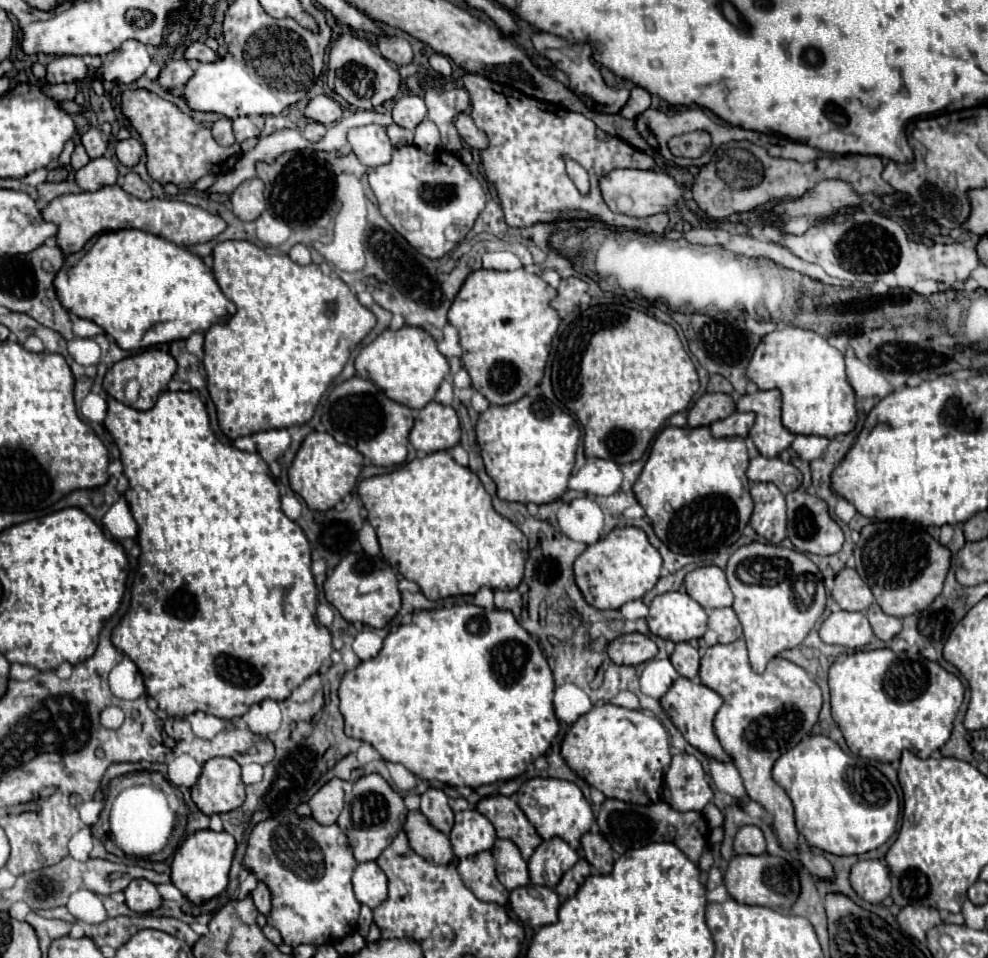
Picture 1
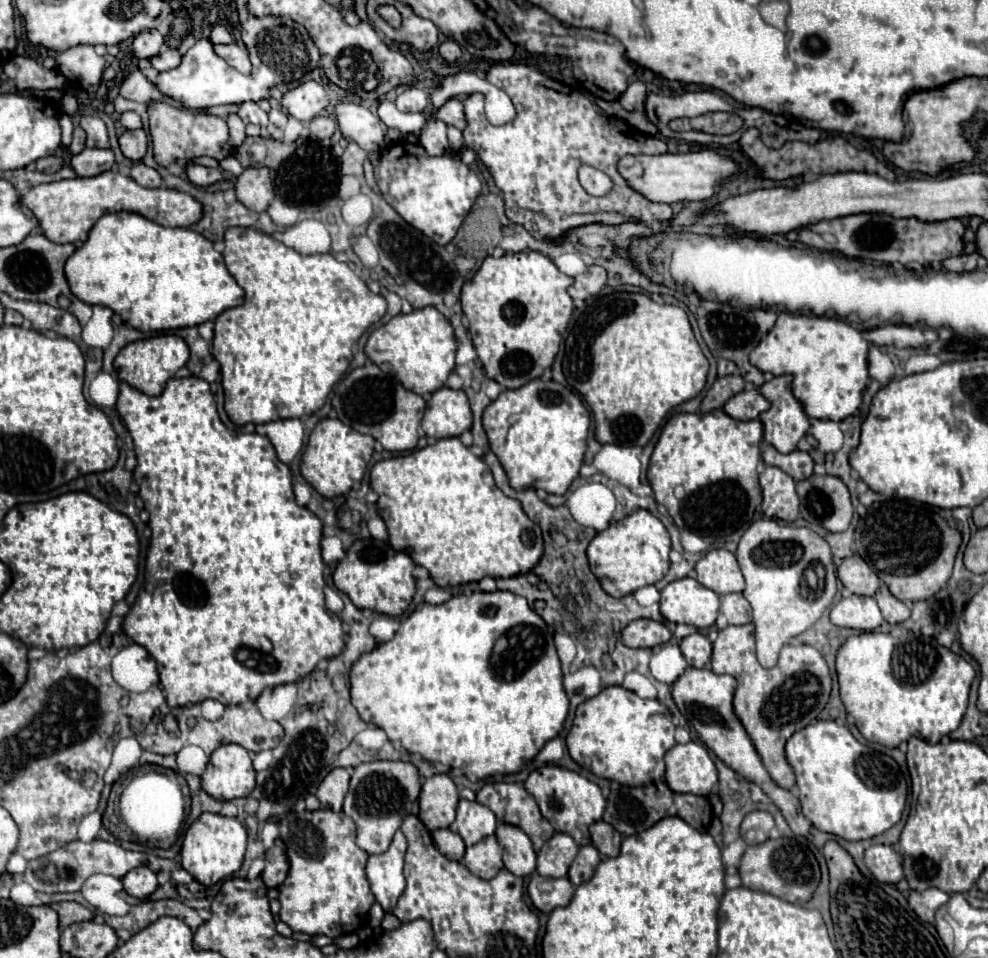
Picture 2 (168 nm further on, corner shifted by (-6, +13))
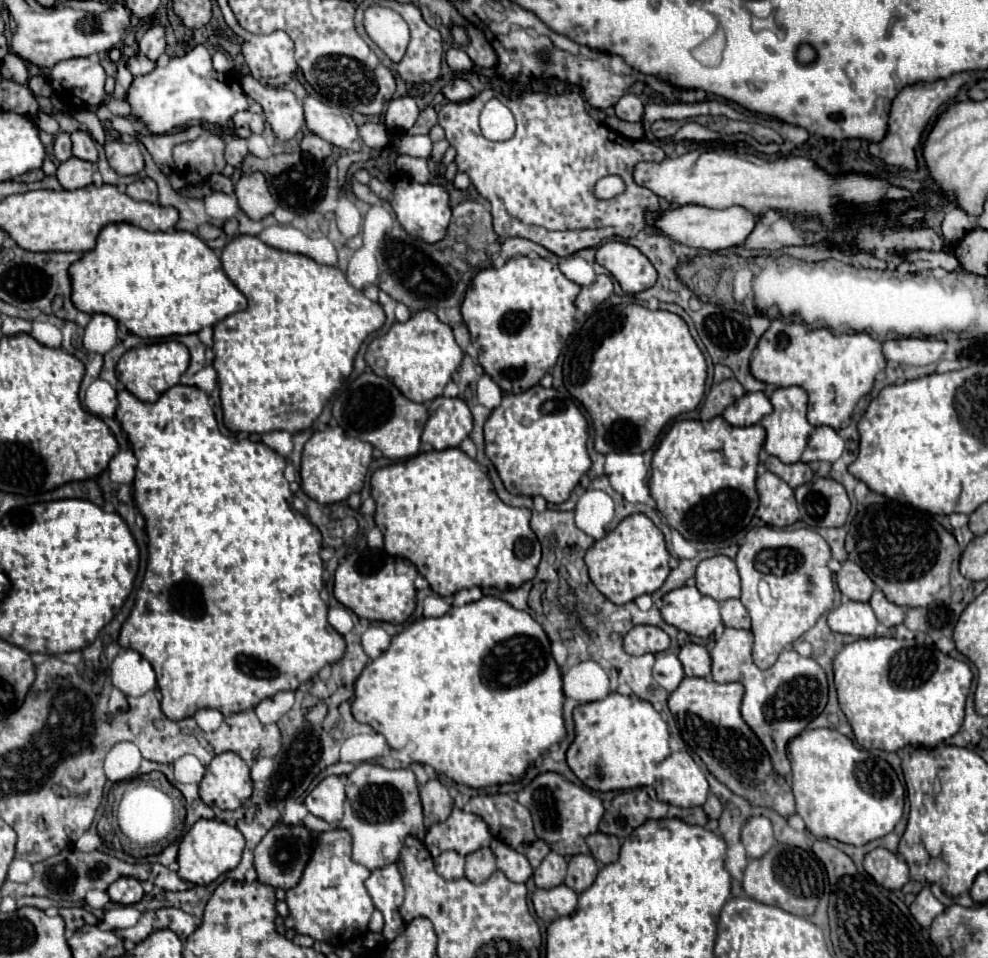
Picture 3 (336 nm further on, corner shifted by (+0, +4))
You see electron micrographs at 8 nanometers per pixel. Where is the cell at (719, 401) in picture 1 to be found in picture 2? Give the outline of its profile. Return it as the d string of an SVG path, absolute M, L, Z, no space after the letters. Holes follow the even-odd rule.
M730 374L730 376L718 378L712 384L712 388L706 392L702 406L700 406L700 412L706 414L706 412L712 412L716 408L722 408L740 390L744 390L744 378L740 374Z

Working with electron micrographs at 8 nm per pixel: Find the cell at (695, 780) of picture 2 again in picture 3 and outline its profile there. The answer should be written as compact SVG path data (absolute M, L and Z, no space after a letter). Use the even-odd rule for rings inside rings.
M670 753L656 773L656 793L660 801L676 807L704 805L708 797L708 781L696 761L684 753Z

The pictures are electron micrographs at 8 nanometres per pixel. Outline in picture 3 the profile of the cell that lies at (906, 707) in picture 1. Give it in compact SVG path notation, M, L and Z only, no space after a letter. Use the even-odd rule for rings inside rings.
M870 637L842 647L834 657L834 685L854 737L864 749L898 751L906 745L936 747L958 733L972 671L934 645L906 645L904 639Z

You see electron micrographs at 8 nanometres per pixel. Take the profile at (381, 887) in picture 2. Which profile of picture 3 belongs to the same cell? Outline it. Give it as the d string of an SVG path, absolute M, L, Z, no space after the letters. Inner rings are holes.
M392 863L382 869L374 869L366 879L366 889L374 901L374 907L384 915L386 923L382 935L386 941L392 941L406 927L398 913L398 907L404 901L404 885L398 867Z

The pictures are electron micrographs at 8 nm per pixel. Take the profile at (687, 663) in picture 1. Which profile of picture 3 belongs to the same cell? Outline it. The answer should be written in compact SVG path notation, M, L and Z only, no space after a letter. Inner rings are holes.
M686 643L680 649L678 659L684 667L686 677L708 677L710 675L710 653L706 651L704 645Z

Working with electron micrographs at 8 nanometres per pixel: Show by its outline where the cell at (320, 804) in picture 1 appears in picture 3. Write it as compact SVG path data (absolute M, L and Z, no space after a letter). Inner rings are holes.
M330 775L306 797L306 807L312 815L336 825L342 819L342 803L344 803L344 783L340 777Z

